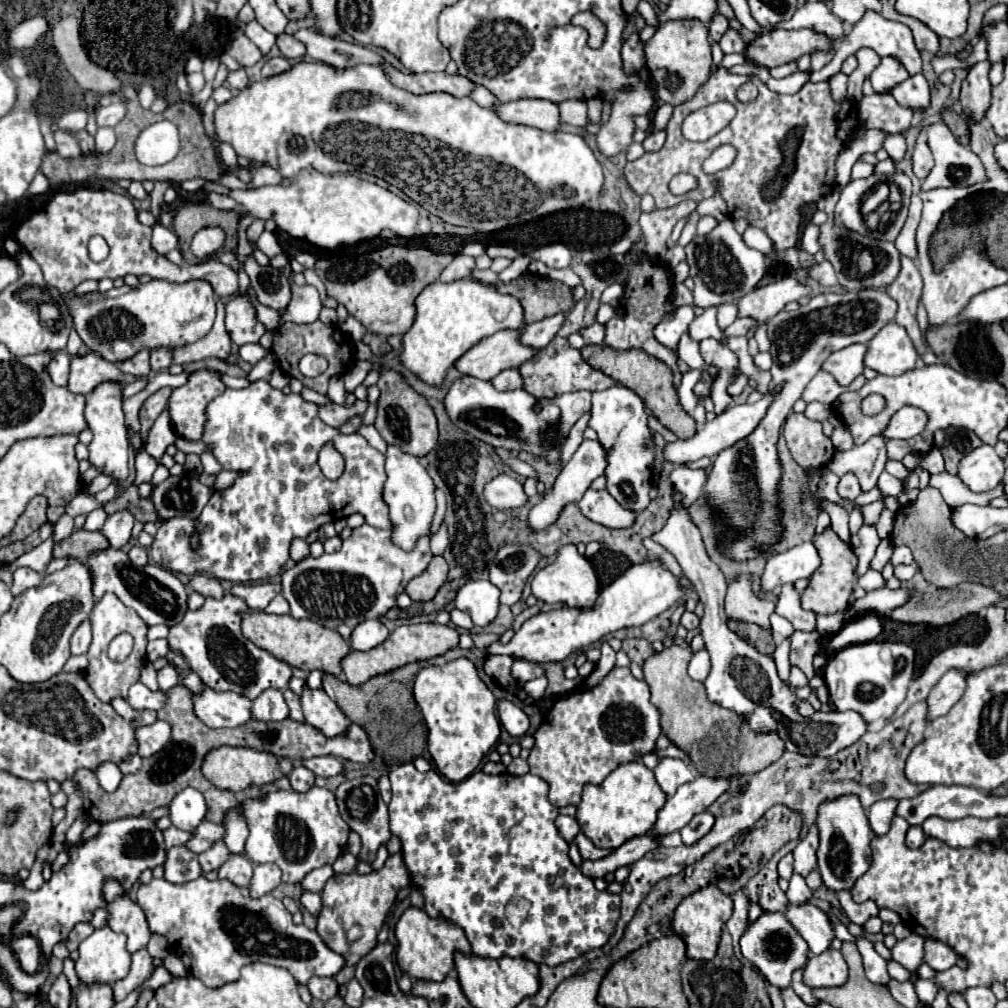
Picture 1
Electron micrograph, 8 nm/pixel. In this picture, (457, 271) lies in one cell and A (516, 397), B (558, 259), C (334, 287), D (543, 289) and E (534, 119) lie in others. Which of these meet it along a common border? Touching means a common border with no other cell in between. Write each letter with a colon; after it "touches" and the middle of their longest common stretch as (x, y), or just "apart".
A: apart
B: apart
C: touches (445, 267)
D: apart
E: apart

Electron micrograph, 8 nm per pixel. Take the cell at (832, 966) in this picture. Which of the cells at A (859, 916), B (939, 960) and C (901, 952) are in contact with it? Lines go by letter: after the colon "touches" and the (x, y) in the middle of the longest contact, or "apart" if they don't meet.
A: apart
B: apart
C: apart

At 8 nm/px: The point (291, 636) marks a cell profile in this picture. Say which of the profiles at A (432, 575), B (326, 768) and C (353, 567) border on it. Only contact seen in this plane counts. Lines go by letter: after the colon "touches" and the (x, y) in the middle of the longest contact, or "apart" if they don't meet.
A: apart
B: apart
C: touches (312, 621)

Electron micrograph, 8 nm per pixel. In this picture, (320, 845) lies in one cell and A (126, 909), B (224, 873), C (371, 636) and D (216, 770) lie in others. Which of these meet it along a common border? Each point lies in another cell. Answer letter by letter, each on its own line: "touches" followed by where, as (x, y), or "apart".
A: apart
B: touches (250, 859)
C: apart
D: touches (250, 787)

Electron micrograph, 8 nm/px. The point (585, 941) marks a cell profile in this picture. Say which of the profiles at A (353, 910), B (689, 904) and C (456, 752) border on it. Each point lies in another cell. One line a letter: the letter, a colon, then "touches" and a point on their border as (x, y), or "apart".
A: touches (406, 867)
B: apart
C: touches (450, 779)

